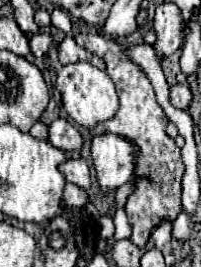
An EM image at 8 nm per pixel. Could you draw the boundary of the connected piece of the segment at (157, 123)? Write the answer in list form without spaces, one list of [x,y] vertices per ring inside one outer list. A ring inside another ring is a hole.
[[[67,35],[59,43],[57,51],[59,51],[59,61],[63,65],[87,61],[87,63],[91,63],[91,65],[95,65],[97,69],[103,71],[103,61],[105,61],[107,75],[111,77],[111,81],[117,87],[119,109],[115,113],[115,117],[105,121],[105,123],[99,123],[97,127],[93,127],[91,129],[91,137],[105,135],[105,133],[115,133],[115,135],[127,137],[129,141],[133,141],[139,147],[137,161],[135,161],[135,173],[133,173],[133,193],[129,195],[129,199],[125,203],[125,213],[127,213],[129,225],[133,229],[131,241],[137,247],[145,247],[145,243],[149,239],[149,233],[151,233],[153,225],[159,219],[175,221],[177,215],[181,213],[181,177],[185,173],[185,165],[181,161],[181,149],[165,133],[165,127],[167,127],[169,119],[163,113],[161,105],[157,103],[155,91],[151,89],[151,83],[147,81],[145,73],[135,63],[127,61],[127,57],[121,51],[121,47],[117,43],[113,43],[111,39],[93,37],[93,35],[77,35],[73,39],[73,35]],[[89,51],[93,51],[95,55],[89,53]]]

